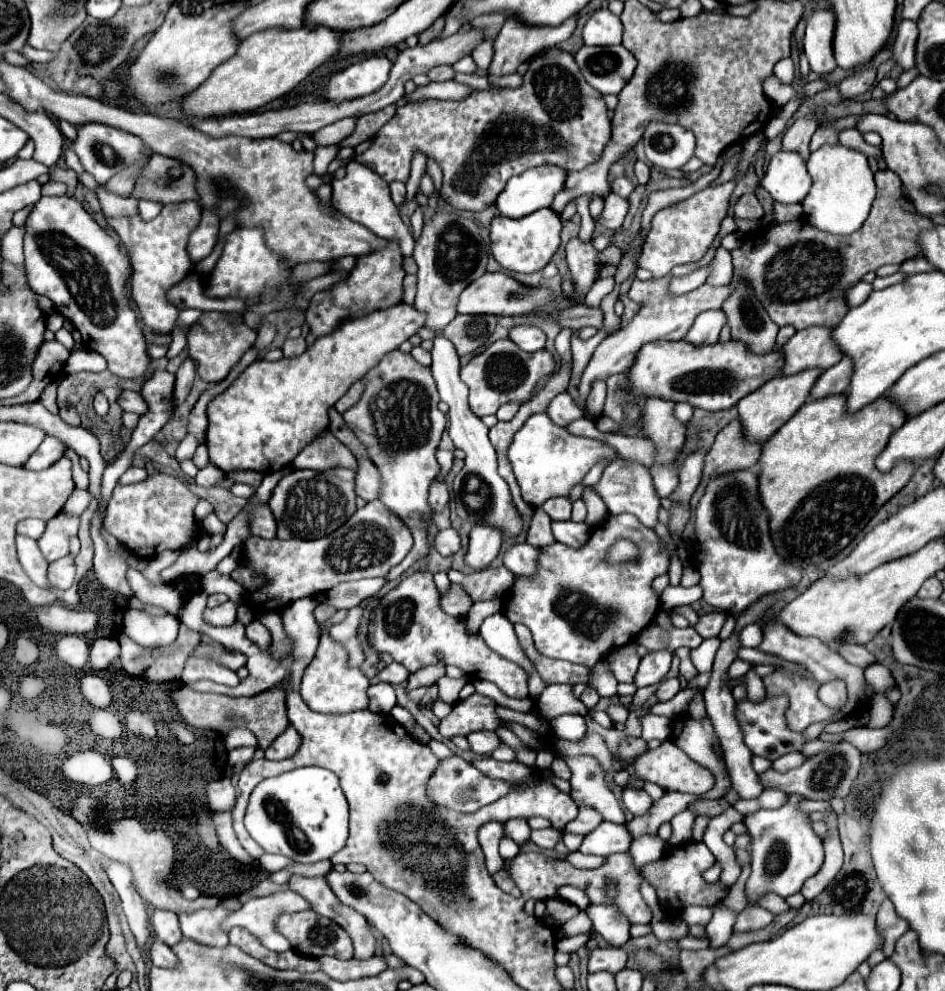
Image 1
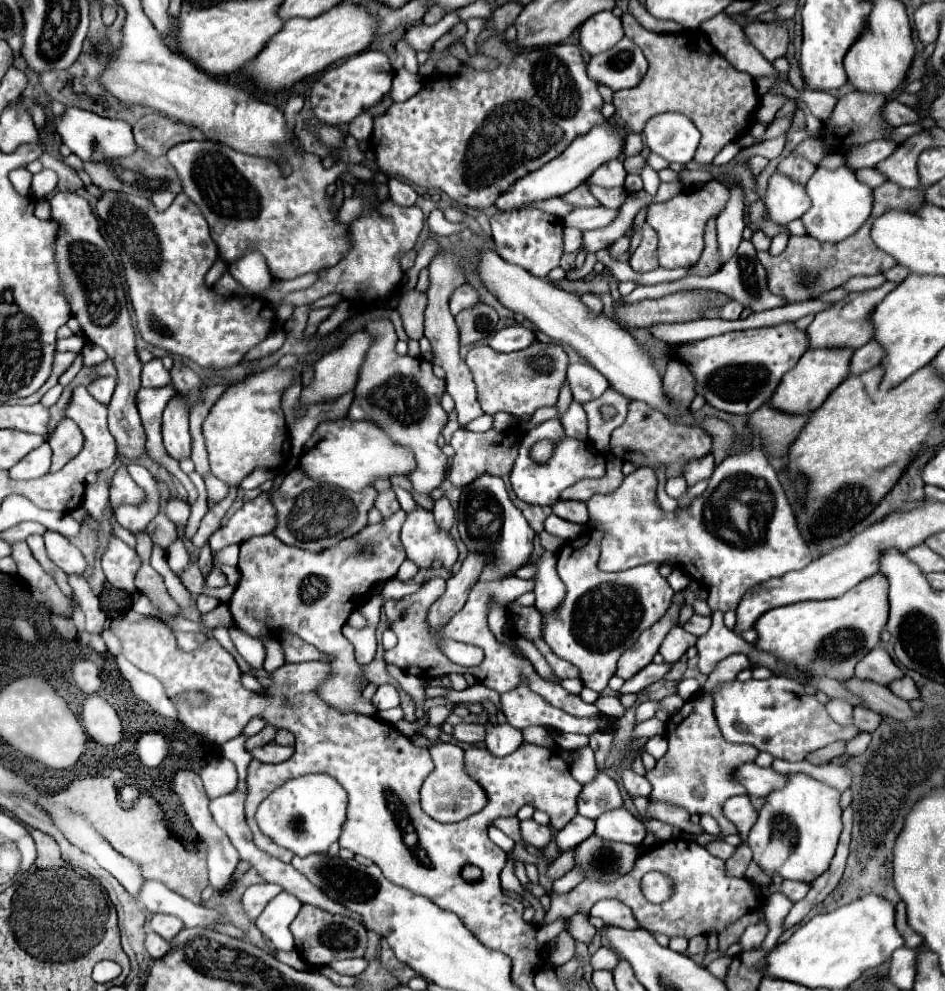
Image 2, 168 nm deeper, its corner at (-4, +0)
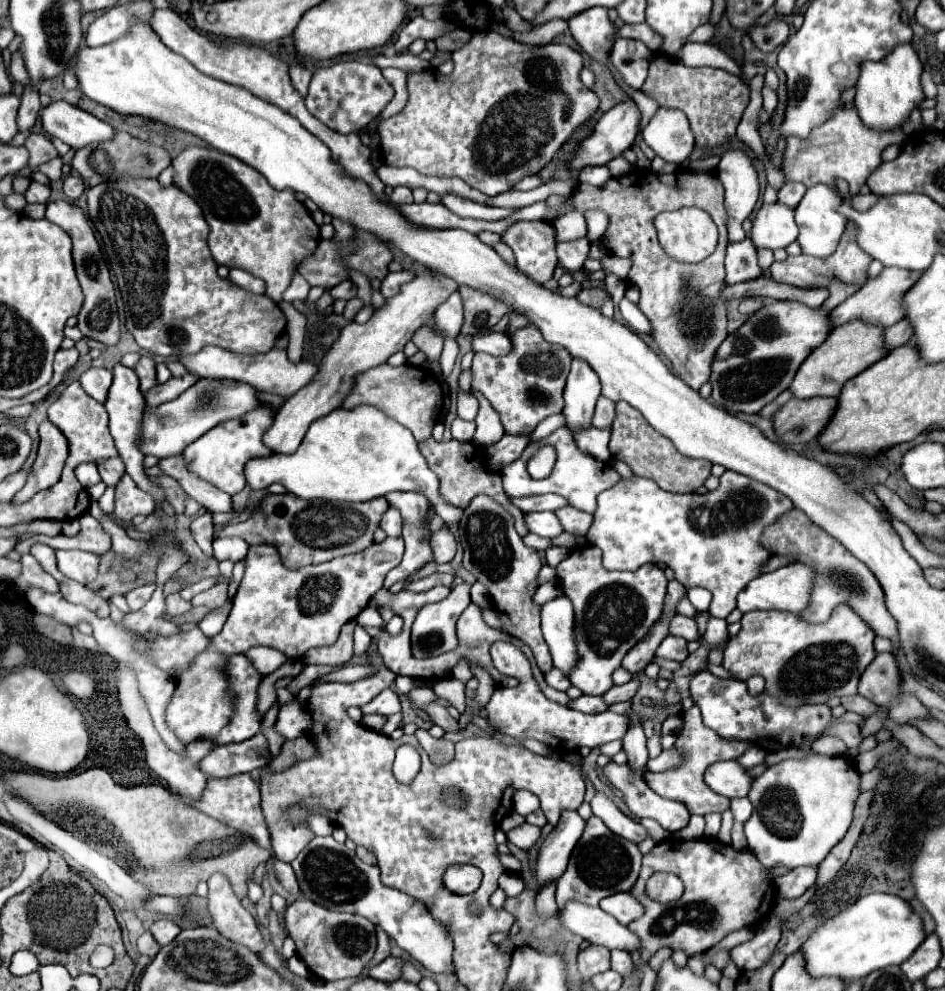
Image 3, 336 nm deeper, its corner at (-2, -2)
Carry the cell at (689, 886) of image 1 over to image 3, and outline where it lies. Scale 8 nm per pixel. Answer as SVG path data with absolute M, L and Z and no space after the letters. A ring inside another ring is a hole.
M679 837L657 843L655 849L643 857L641 875L631 893L645 905L645 915L629 923L629 929L641 939L643 949L639 955L643 963L647 963L661 947L671 947L673 951L681 949L687 957L705 953L727 937L727 933L765 919L775 897L771 871L763 867L749 849L735 849L717 839L681 841ZM657 871L675 873L683 881L685 891L677 901L659 903L645 893L645 879Z

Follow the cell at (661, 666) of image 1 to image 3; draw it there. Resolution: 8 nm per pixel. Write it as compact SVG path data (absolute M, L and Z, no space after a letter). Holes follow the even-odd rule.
M633 677L629 683L625 685L619 685L619 687L611 687L605 695L603 695L603 701L607 701L607 705L615 705L615 703L621 703L621 701L631 701L633 695L637 693L639 689L639 679Z

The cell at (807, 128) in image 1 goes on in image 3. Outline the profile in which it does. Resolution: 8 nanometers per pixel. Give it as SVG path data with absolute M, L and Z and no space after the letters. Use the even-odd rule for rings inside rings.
M783 183L781 191L779 191L779 203L795 209L799 205L799 201L803 199L805 191L807 189L801 183Z

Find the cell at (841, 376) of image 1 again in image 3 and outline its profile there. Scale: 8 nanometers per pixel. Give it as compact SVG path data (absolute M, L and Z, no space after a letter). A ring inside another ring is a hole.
M903 319L899 323L895 323L895 325L885 329L885 341L887 341L889 349L901 347L909 339L911 339L911 325L907 325L907 321L903 321Z

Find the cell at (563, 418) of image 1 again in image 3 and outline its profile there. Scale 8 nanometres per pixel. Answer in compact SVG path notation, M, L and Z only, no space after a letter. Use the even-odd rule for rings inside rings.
M591 427L591 429L579 431L575 435L575 443L579 445L579 449L583 449L583 453L593 455L599 461L609 461L611 459L611 453L607 449L609 437L611 437L611 427L605 427L605 429Z

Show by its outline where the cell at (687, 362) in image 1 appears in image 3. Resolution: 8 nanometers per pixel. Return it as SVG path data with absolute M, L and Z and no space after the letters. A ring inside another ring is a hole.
M773 301L753 313L739 331L723 341L715 355L709 379L713 385L711 401L729 413L759 413L791 385L799 365L827 339L831 331L827 315L827 309L811 309L799 301Z

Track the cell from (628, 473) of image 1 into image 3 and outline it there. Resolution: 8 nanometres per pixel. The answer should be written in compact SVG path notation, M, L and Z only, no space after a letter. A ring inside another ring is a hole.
M531 495L531 497L509 497L509 501L523 509L523 513L529 513L529 511L557 511L561 507L567 505L567 501L559 495Z

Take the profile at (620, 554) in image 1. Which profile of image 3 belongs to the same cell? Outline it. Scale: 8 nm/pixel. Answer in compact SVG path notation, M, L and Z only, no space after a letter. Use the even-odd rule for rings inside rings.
M725 471L721 475L721 485L707 495L689 493L675 495L663 491L657 483L645 477L621 479L615 487L603 491L597 499L599 507L593 515L593 525L587 539L603 551L603 567L615 571L635 571L645 563L665 563L675 571L675 579L685 587L705 587L713 593L713 603L709 613L713 617L725 619L737 607L739 591L761 573L761 565L771 557L771 553L761 547L759 539L767 525L771 525L777 515L789 511L793 505L783 493L769 489L749 477L735 471Z

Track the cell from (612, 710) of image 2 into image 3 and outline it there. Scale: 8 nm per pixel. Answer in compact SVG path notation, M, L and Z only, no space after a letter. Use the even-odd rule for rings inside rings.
M581 695L577 699L571 699L567 707L575 709L575 711L583 711L583 713L601 713L607 709L603 699L595 697L595 695Z

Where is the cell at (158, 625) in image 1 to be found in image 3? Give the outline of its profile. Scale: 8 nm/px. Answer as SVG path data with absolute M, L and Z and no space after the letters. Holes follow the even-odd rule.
M225 603L225 605L219 607L219 609L213 609L213 611L199 623L199 629L201 629L207 637L217 635L217 633L223 629L227 617L229 617L229 611L231 611L231 603Z

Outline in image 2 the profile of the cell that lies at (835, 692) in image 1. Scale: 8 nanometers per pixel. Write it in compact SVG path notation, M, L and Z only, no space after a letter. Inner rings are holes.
M829 699L825 709L829 711L829 715L839 725L851 725L851 721L853 721L853 705L845 703L845 699Z

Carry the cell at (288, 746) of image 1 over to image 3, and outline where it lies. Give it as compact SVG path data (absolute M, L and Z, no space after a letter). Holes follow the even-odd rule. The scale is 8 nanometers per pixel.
M257 733L255 737L241 743L217 745L217 749L201 759L199 767L209 777L231 777L239 773L251 773L253 769L265 767L267 763L267 739Z

